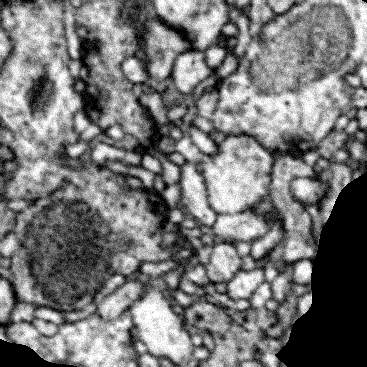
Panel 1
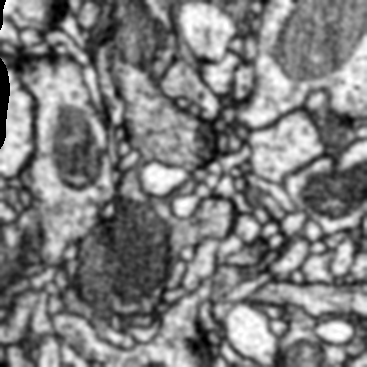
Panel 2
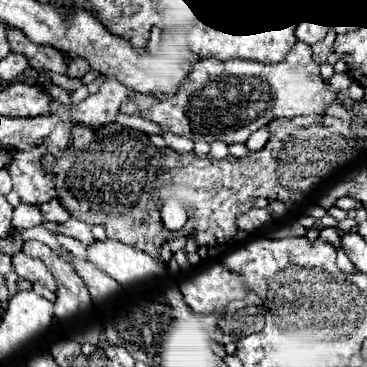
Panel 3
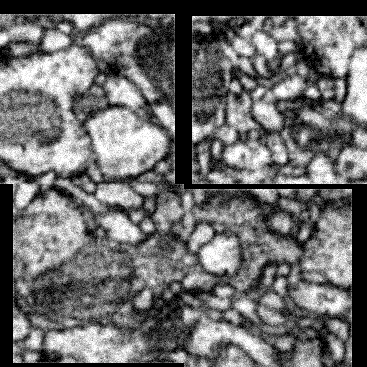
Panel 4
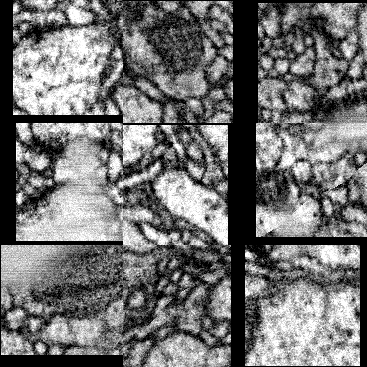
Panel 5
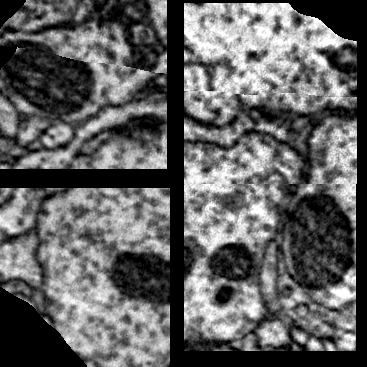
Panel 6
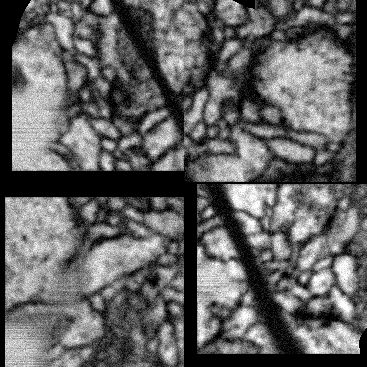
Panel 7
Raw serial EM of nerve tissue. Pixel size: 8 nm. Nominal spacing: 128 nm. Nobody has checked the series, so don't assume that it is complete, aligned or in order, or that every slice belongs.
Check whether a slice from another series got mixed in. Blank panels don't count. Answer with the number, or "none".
6

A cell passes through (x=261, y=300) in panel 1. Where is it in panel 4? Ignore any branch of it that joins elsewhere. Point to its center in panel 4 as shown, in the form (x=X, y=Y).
(x=245, y=49)

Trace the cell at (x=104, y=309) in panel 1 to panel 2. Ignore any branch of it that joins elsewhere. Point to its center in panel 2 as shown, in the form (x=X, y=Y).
(x=206, y=253)

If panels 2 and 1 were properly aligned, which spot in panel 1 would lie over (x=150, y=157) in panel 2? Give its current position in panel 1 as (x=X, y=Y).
(x=99, y=138)

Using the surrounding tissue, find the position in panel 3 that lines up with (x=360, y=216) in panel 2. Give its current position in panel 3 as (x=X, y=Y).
(x=122, y=341)

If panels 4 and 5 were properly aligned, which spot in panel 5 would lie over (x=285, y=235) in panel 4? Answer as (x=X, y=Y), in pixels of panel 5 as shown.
(x=349, y=187)

